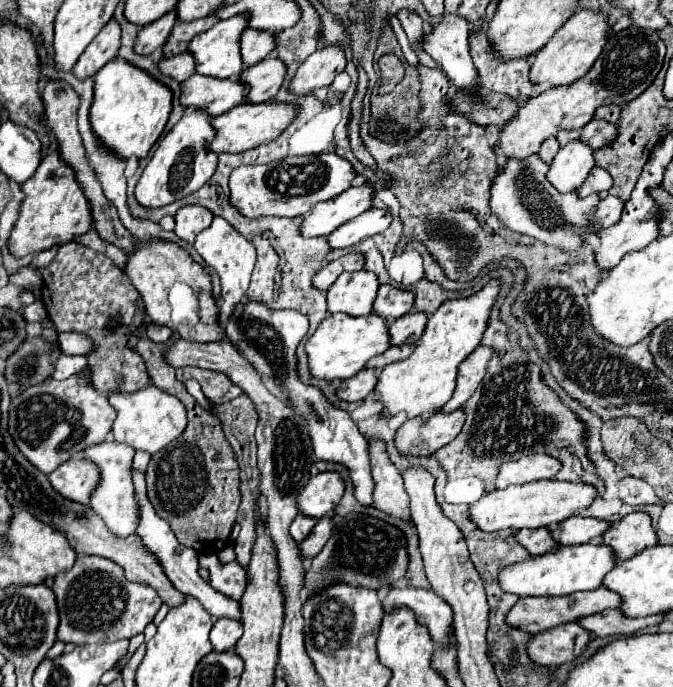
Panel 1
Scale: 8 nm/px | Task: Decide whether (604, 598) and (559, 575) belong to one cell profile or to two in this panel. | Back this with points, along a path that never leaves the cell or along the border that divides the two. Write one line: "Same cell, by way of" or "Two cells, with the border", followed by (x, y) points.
Two cells, with the border (520, 597), (566, 596), (567, 594), (574, 594), (575, 592), (586, 592), (596, 590), (597, 588), (600, 588), (604, 585)

